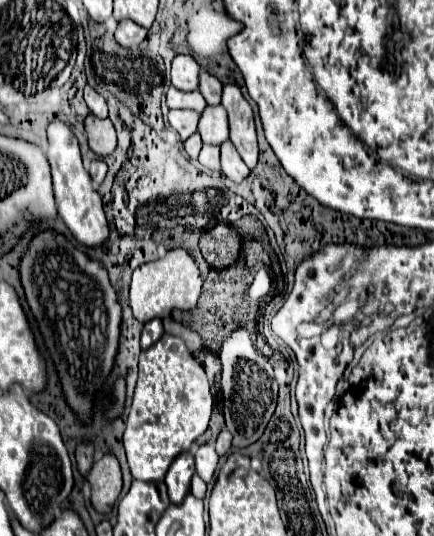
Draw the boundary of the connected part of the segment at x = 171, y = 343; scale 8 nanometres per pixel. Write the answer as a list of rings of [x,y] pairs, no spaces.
[[[164,334],[138,361],[138,384],[124,430],[124,448],[132,476],[138,480],[164,480],[172,460],[190,448],[206,432],[214,398],[204,368],[188,352],[186,344],[172,334]]]

